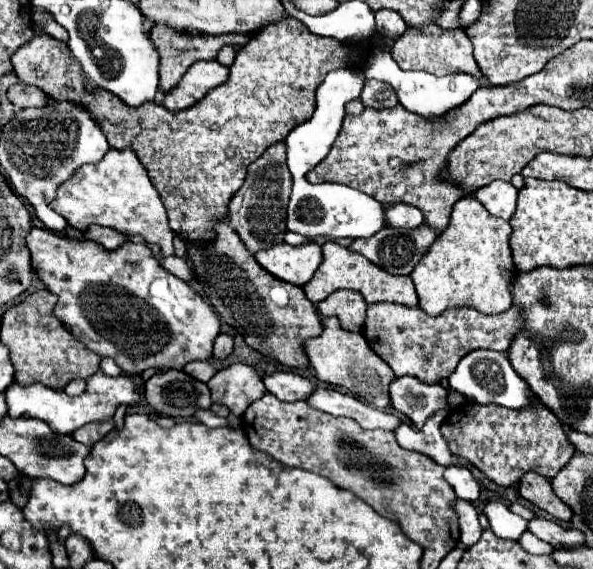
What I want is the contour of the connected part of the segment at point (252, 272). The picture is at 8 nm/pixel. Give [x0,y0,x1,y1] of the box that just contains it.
[189,222,323,368]

